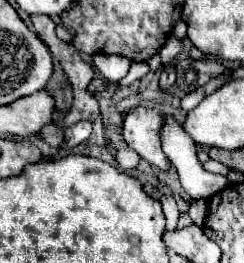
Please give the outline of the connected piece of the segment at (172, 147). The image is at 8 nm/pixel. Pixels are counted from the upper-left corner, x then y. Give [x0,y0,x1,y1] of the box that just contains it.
[160,116,228,200]

